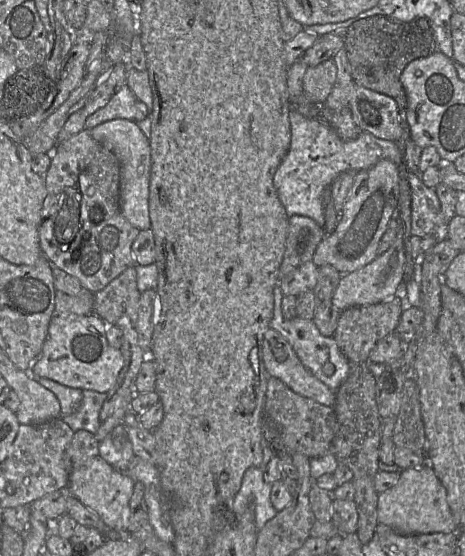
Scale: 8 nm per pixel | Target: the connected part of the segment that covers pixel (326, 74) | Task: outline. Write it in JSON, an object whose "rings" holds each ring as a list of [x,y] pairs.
{"rings":[[[333,59],[308,67],[303,78],[303,94],[315,105],[323,105],[332,93],[337,79],[337,67]]]}

